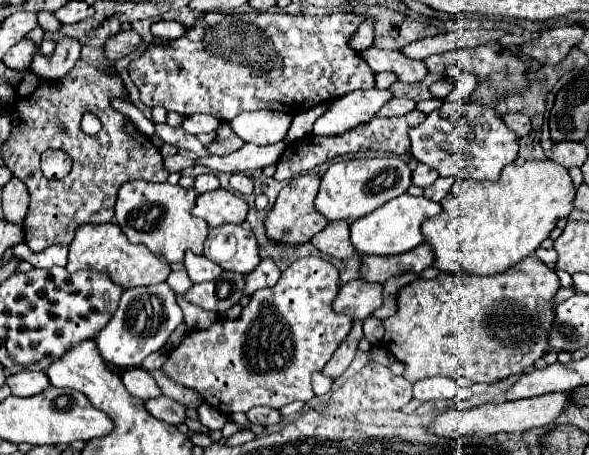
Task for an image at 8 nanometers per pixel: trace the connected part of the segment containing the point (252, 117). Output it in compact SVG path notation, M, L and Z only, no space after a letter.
M269 110L243 112L235 120L231 120L229 126L241 140L265 146L277 144L285 138L291 126L291 116L285 112L269 112Z

